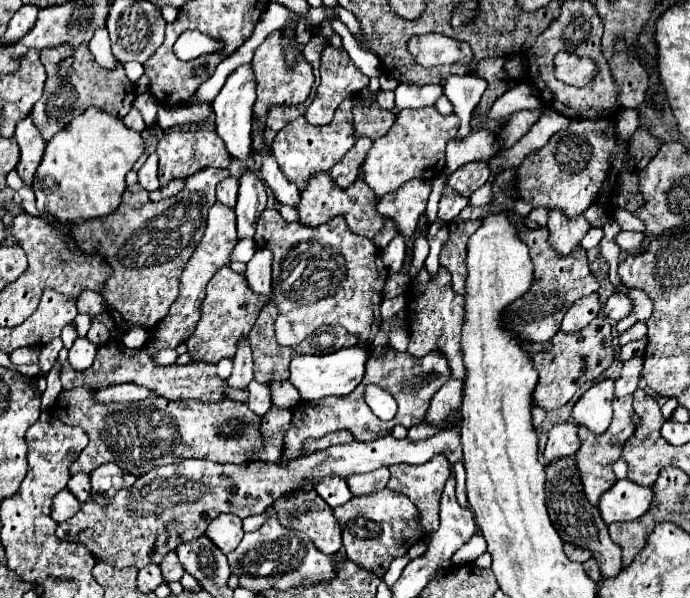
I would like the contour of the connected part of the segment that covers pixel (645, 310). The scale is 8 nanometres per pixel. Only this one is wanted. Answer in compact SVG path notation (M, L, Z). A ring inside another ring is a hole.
M620 284L620 286L616 288L616 292L620 292L620 290L622 290L624 294L628 294L628 296L634 300L634 312L630 312L630 316L628 316L626 320L620 320L620 322L618 322L618 332L628 330L628 328L634 326L636 322L648 322L650 316L652 316L652 310L654 310L650 298L648 298L644 292L626 288L624 284Z

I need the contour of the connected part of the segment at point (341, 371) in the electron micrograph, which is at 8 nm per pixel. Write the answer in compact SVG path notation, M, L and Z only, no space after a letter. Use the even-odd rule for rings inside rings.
M362 346L342 348L326 356L296 356L290 362L288 380L298 388L298 392L302 394L302 400L318 400L326 396L346 396L362 382L368 358L370 358L370 350Z

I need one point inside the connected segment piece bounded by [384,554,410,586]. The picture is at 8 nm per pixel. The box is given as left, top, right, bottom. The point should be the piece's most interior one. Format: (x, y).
(397, 566)

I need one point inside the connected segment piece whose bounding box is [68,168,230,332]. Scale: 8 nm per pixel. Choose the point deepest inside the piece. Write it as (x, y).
(146, 244)

